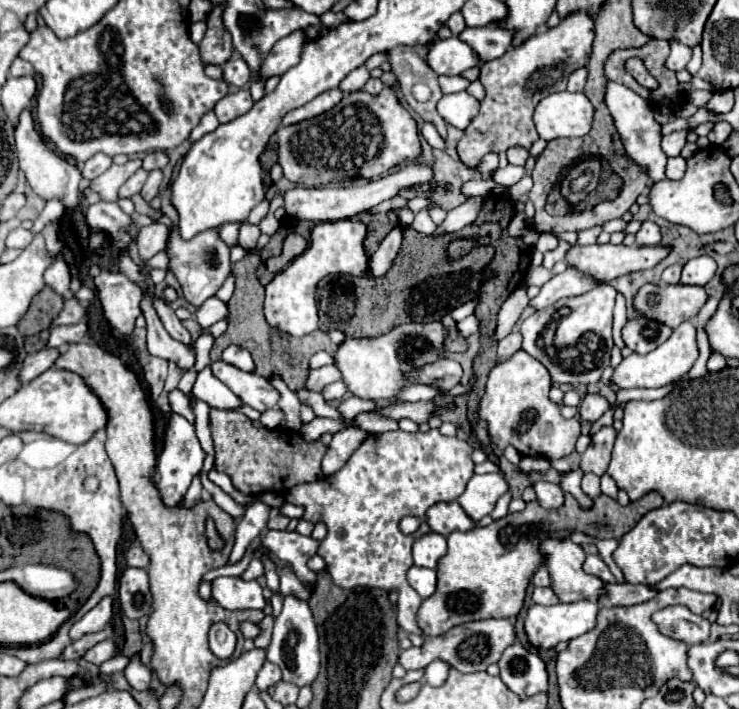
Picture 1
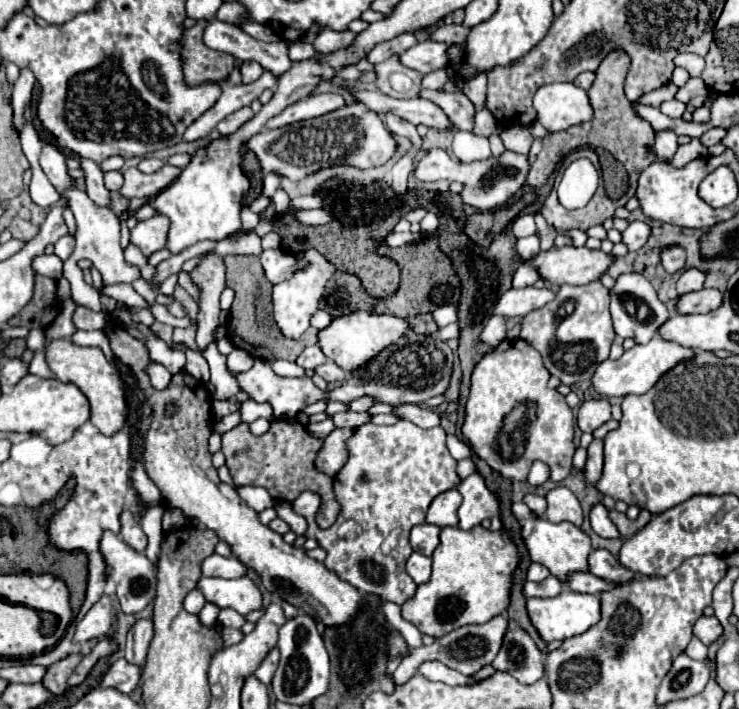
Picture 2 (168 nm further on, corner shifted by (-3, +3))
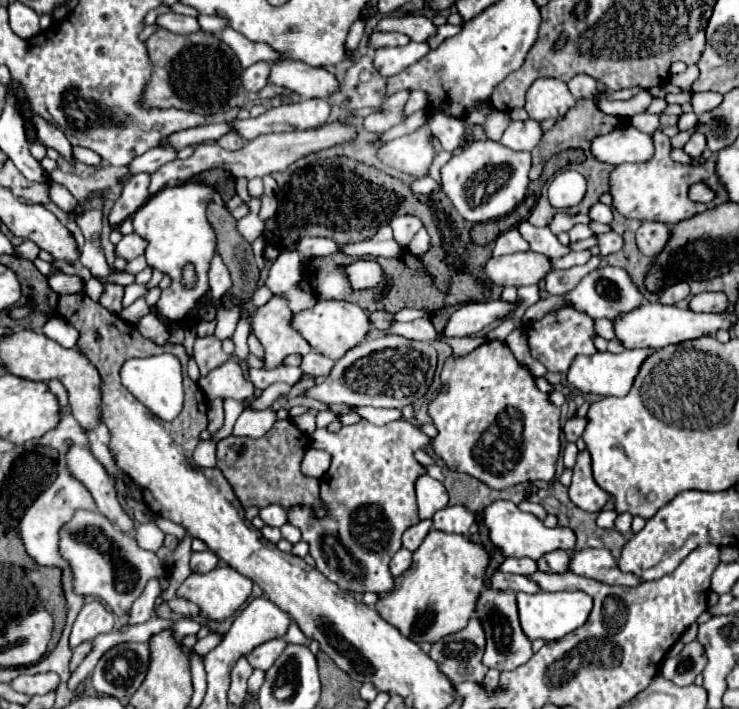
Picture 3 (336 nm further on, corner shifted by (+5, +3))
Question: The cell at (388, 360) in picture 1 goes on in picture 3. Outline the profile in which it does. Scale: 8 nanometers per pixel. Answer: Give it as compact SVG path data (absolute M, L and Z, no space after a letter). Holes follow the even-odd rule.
M318 300L314 308L296 312L292 316L292 326L300 332L300 336L310 344L312 350L332 360L338 360L340 356L344 356L344 352L360 344L366 338L366 332L370 330L368 312L344 300Z

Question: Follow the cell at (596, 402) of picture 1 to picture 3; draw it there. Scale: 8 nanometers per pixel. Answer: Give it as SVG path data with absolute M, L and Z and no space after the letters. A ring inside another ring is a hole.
M570 418L570 420L564 424L562 430L564 430L568 442L576 442L576 440L582 436L584 428L586 428L586 418Z

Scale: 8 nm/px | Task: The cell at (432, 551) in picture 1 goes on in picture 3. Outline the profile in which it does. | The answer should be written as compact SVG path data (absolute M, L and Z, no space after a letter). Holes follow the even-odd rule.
M420 520L418 524L410 526L404 532L404 536L402 536L402 546L414 552L420 546L420 542L426 538L426 534L430 532L430 528L432 528L432 522L430 520Z

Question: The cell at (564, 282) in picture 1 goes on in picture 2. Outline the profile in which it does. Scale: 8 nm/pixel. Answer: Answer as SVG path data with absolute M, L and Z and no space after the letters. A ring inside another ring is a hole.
M510 288L506 294L502 294L502 298L496 302L494 306L494 314L512 318L512 316L526 316L528 312L542 308L544 304L548 304L550 300L554 300L556 292L548 290L548 288Z

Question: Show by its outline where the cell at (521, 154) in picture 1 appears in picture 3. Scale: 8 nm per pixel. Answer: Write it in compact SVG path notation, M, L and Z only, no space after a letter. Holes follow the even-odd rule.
M512 120L500 142L512 150L532 150L542 138L542 126L536 120Z

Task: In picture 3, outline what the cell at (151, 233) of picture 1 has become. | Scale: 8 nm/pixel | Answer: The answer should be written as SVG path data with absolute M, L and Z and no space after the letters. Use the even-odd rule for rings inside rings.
M132 232L132 234L124 236L124 238L116 244L116 256L118 256L118 258L124 258L126 262L130 262L130 260L134 260L136 256L142 256L142 254L144 254L144 248L146 248L146 240Z

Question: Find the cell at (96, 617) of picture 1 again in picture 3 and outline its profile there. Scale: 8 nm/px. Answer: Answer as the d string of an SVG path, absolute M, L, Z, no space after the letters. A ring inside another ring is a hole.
M92 600L84 604L72 626L70 648L76 648L86 640L94 640L98 634L112 632L112 628L114 628L114 616L98 600Z

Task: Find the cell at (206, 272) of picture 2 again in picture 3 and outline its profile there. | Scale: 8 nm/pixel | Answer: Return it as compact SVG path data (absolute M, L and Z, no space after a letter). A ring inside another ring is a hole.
M216 336L196 338L194 356L196 356L198 368L200 368L200 376L208 376L208 372L212 372L212 370L218 368L220 364L224 364L224 360L230 358L230 356L222 350L222 342L220 342Z

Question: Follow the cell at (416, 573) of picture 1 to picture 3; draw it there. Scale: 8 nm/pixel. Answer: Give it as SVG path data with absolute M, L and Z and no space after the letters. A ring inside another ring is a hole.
M400 548L396 552L396 556L390 560L390 574L396 578L402 572L406 572L410 568L410 564L412 564L412 552L406 548Z

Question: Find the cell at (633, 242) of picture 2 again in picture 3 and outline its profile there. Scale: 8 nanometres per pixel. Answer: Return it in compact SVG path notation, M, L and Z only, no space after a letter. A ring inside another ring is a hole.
M612 230L606 232L606 234L596 234L596 238L598 238L598 246L600 246L600 254L602 256L618 252L622 248L622 244L624 244L622 236L616 234L616 232L612 232Z

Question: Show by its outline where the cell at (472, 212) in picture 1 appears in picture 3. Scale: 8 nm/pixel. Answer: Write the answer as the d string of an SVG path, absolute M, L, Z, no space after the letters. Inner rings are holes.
M302 238L298 242L298 254L302 254L306 260L318 258L318 256L328 256L334 252L338 252L338 248L328 238Z

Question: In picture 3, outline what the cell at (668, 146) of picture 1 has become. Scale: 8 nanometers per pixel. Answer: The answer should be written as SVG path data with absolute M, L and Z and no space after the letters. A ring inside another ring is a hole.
M618 126L608 134L592 138L590 152L596 160L618 166L626 162L644 162L654 156L652 136L632 126Z

